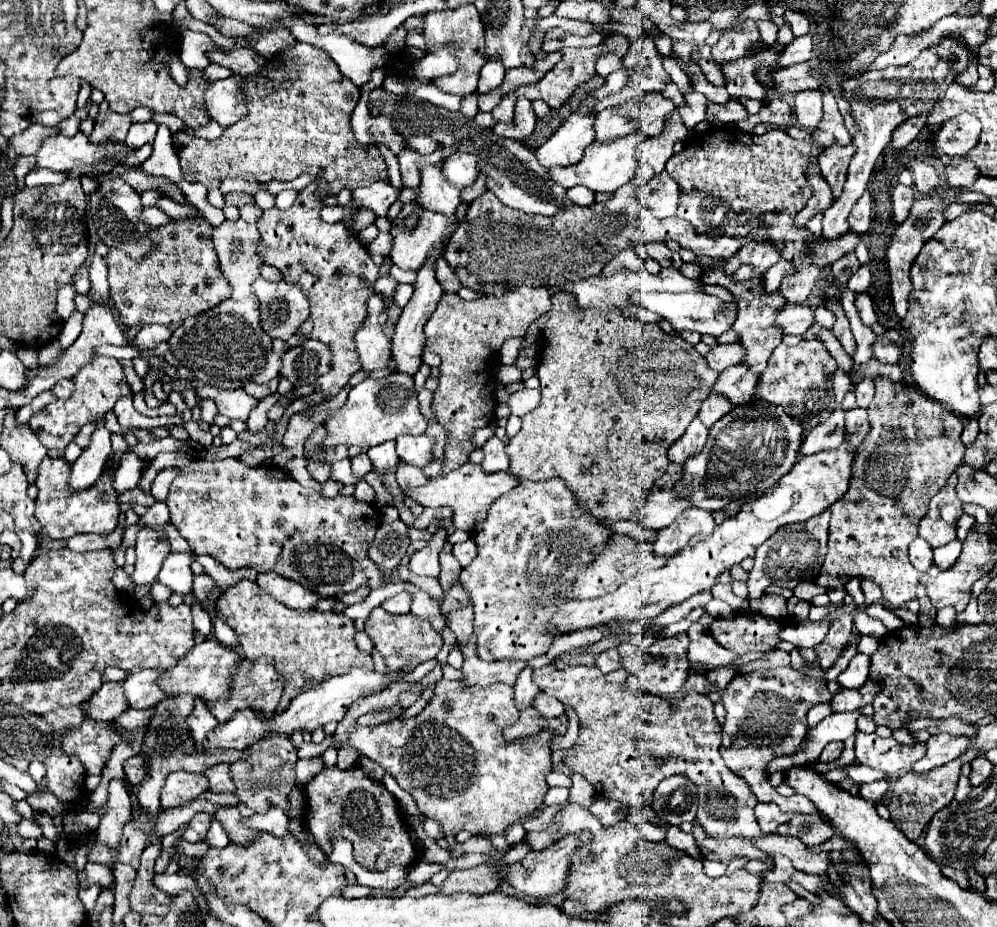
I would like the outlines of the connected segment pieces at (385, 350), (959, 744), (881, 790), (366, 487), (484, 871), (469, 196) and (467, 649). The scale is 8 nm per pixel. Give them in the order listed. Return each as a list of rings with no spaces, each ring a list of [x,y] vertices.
[[[380,296],[368,298],[368,316],[362,328],[356,332],[358,354],[364,372],[372,372],[376,368],[386,368],[392,360],[390,356],[390,340],[382,332],[382,324],[386,322],[386,304]]]
[[[936,734],[930,736],[926,742],[926,754],[922,760],[918,760],[912,766],[912,772],[924,774],[932,770],[934,766],[942,766],[954,758],[958,758],[962,752],[966,752],[966,746],[970,744],[970,738],[966,736],[950,736],[950,734]]]
[[[879,780],[879,782],[862,784],[859,790],[859,795],[863,798],[874,800],[874,802],[878,803],[882,799],[882,797],[888,792],[888,782],[886,780]]]
[[[360,480],[360,482],[356,484],[354,498],[356,498],[358,502],[372,502],[372,500],[374,500],[374,490],[372,490],[372,486],[370,486],[368,482]]]
[[[482,864],[466,870],[452,870],[446,882],[440,886],[438,894],[454,894],[454,892],[468,892],[468,894],[490,894],[496,890],[500,882],[498,870],[492,864]]]
[[[480,174],[478,176],[478,180],[472,184],[472,186],[468,186],[468,188],[464,188],[462,190],[462,202],[466,202],[466,204],[470,204],[472,200],[476,200],[484,190],[486,190],[486,176],[484,174]]]
[[[464,606],[464,608],[452,610],[444,620],[446,620],[446,626],[454,632],[460,652],[464,656],[476,656],[476,644],[472,644],[472,640],[474,640],[472,608]]]

